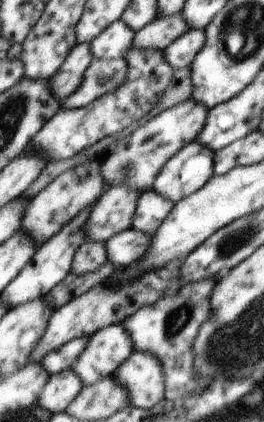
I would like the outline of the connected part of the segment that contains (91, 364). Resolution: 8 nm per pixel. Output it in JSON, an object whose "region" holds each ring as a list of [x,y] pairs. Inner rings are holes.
{"region":[[[121,323],[99,329],[88,337],[82,355],[72,365],[83,386],[111,376],[134,351],[132,339]]]}

